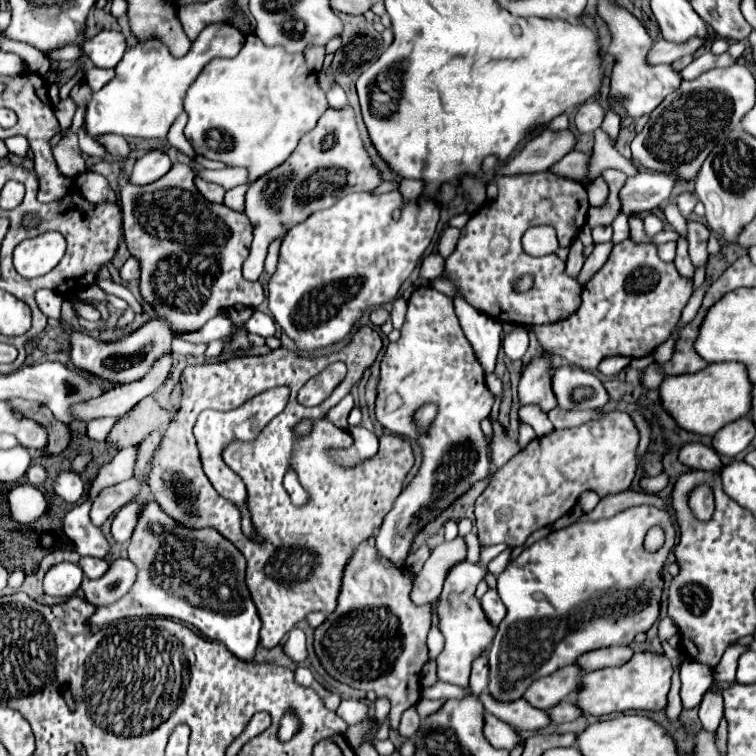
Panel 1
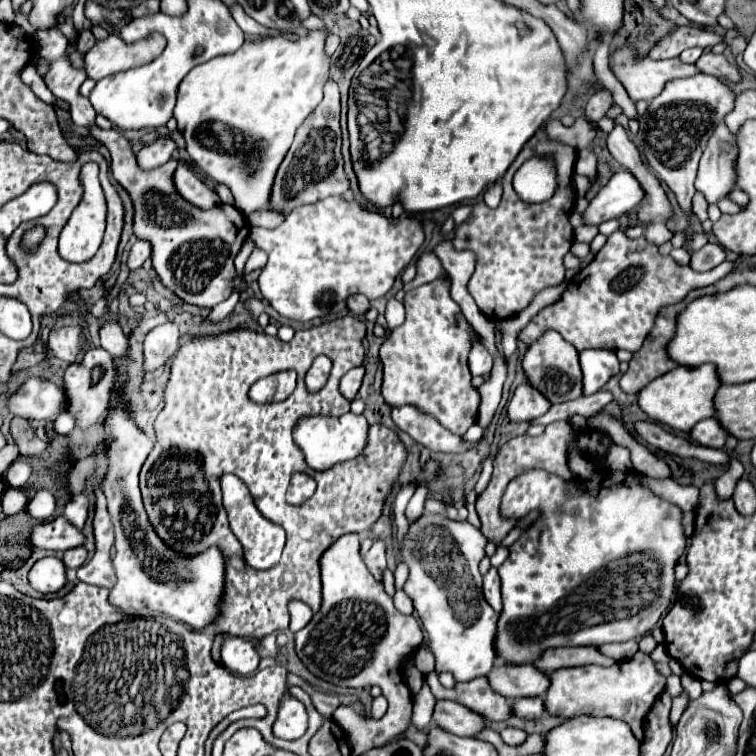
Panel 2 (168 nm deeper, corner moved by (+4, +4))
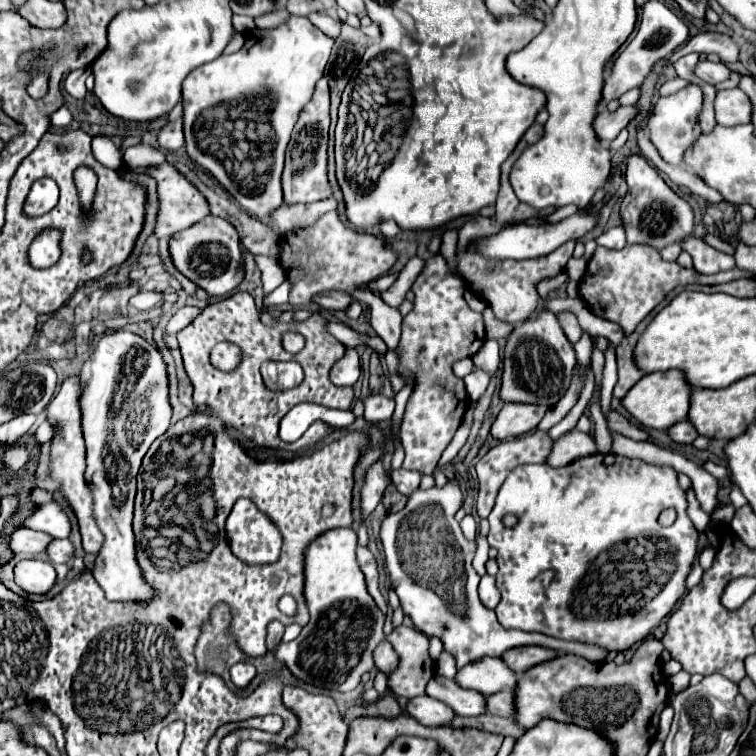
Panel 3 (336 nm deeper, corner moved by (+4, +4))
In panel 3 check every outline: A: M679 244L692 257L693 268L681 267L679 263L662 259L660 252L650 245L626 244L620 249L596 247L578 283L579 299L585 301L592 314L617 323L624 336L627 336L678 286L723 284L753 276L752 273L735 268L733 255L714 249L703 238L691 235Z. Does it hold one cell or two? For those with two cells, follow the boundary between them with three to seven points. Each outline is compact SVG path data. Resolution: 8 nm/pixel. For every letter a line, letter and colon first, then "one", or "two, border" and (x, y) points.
A: two, border (692, 268), (703, 274), (712, 274), (734, 268)

